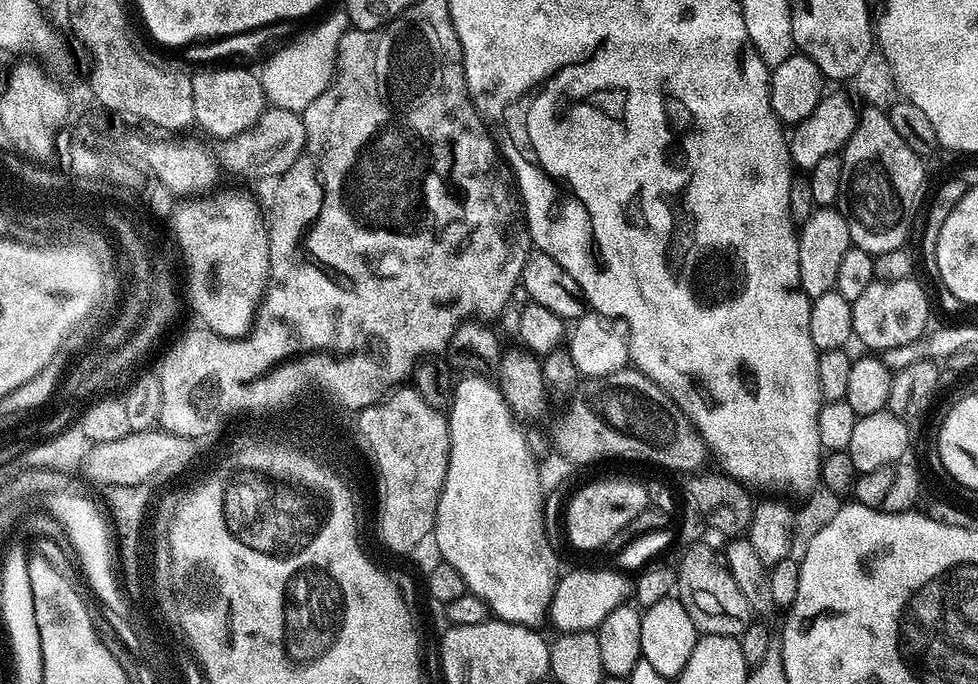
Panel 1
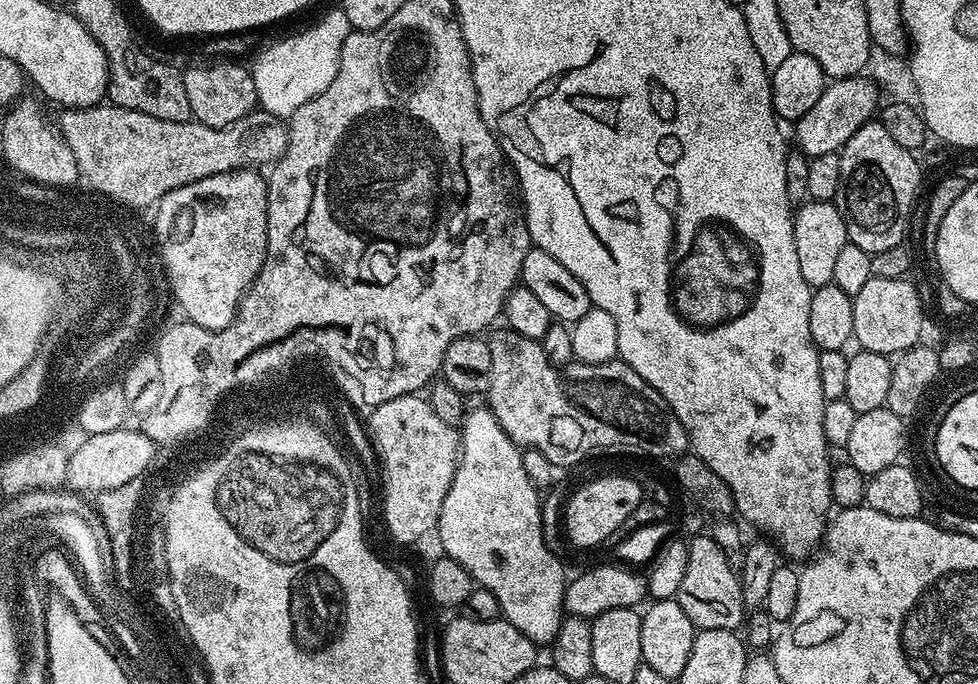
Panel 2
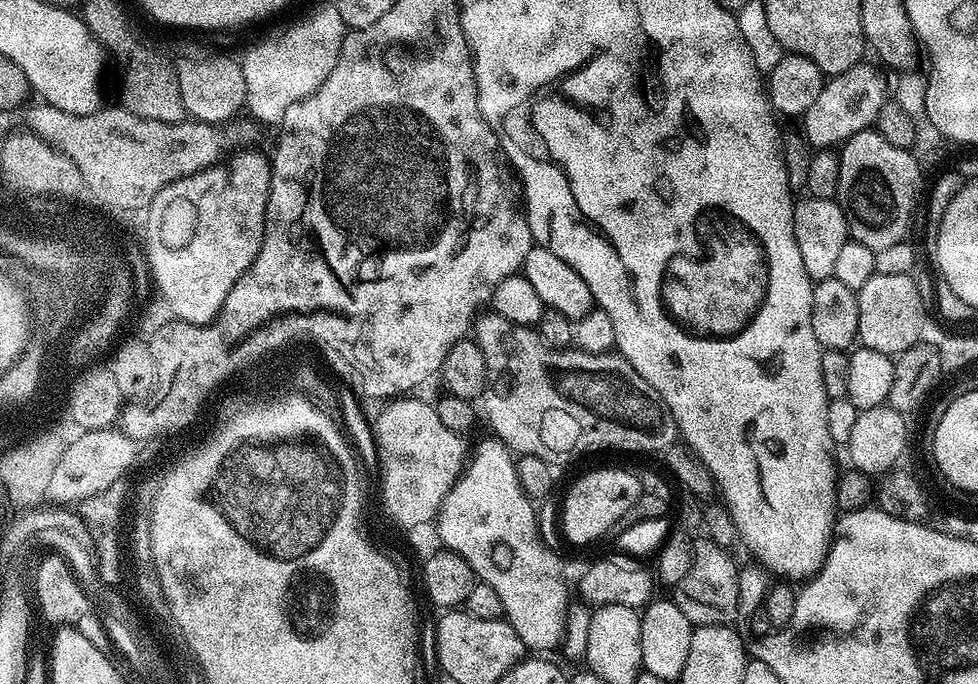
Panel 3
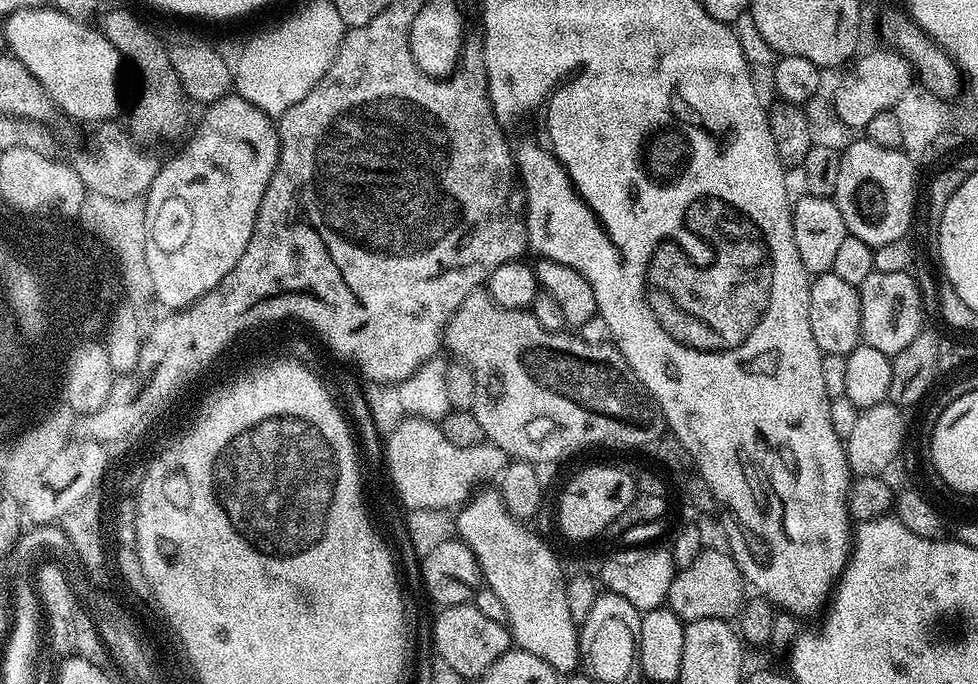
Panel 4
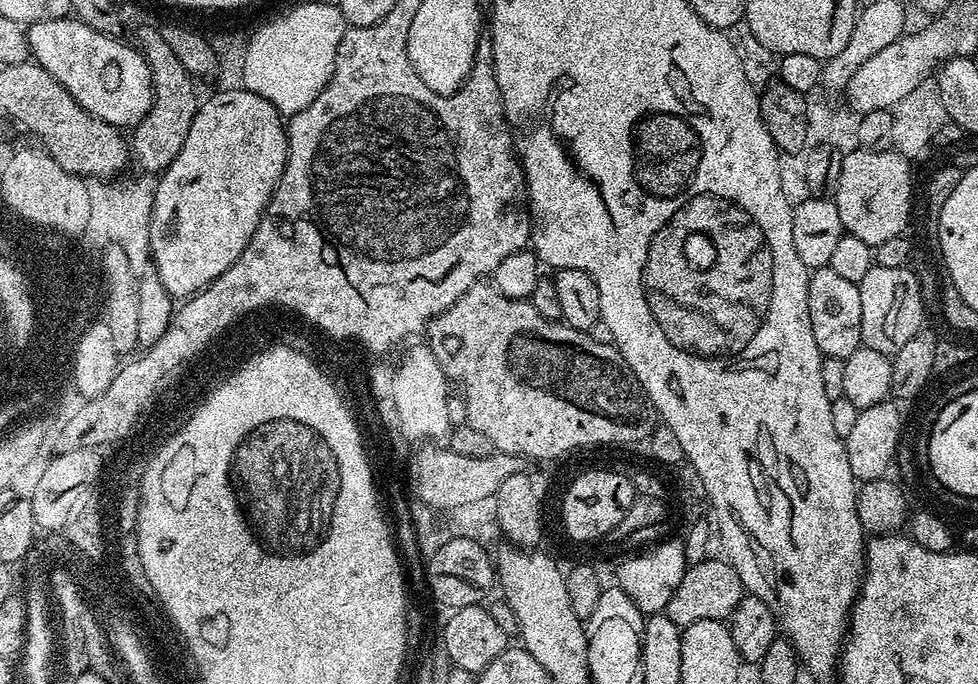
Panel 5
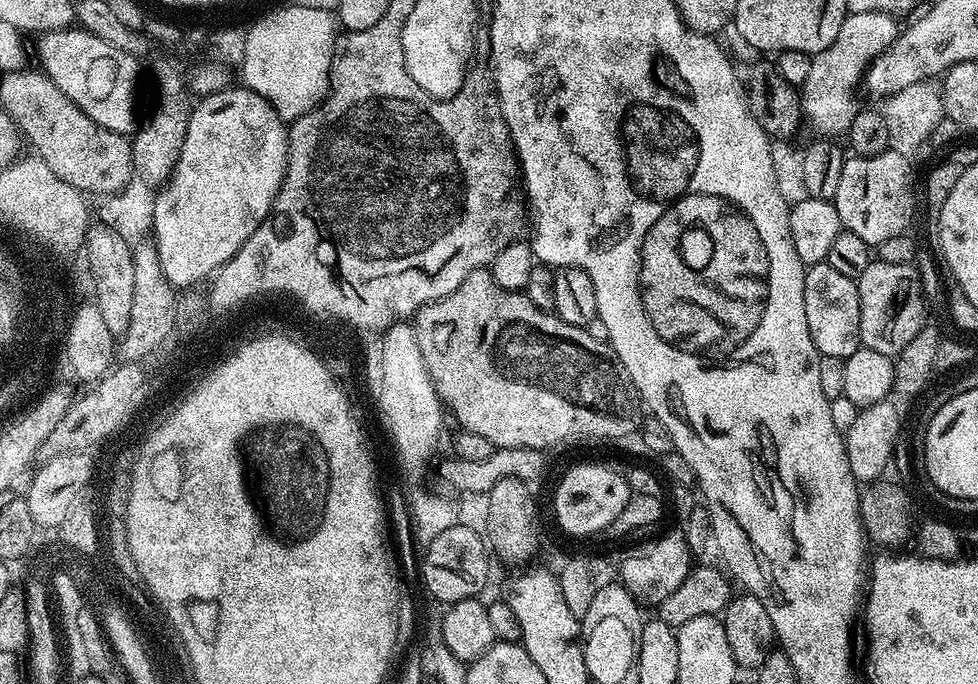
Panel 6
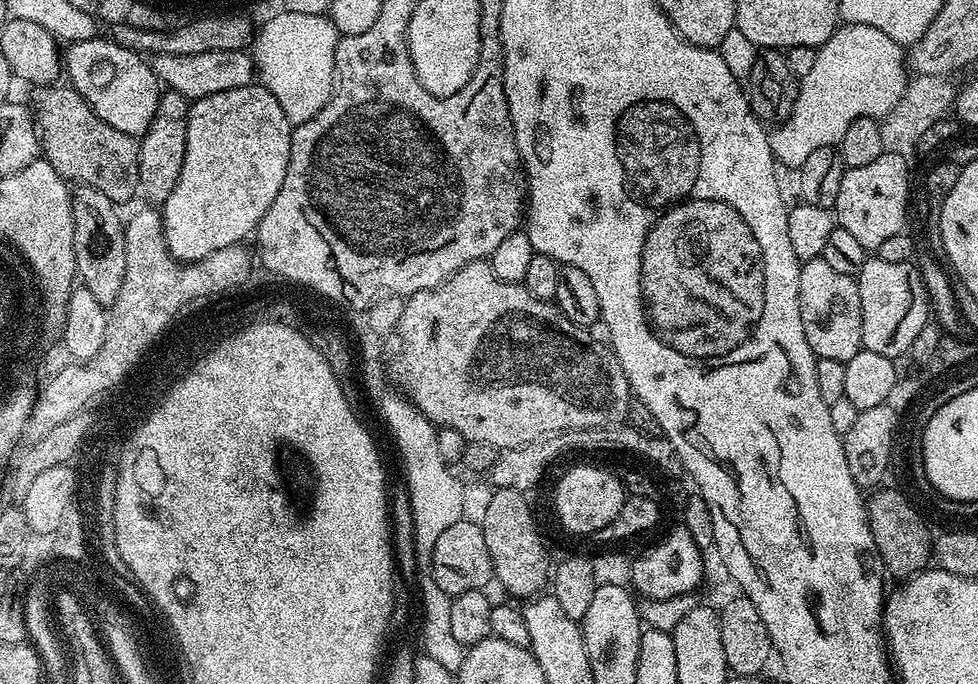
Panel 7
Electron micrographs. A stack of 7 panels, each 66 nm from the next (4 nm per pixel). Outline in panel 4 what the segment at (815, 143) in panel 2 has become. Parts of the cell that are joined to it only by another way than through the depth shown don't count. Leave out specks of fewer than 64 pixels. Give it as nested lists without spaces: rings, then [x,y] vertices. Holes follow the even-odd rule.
[[[895,50],[883,51],[868,52],[864,57],[861,55],[847,69],[849,72],[841,78],[840,85],[832,96],[832,108],[836,111],[836,116],[848,128],[867,129],[870,118],[874,118],[874,114],[895,109],[908,88],[914,84],[914,73],[908,59]]]

